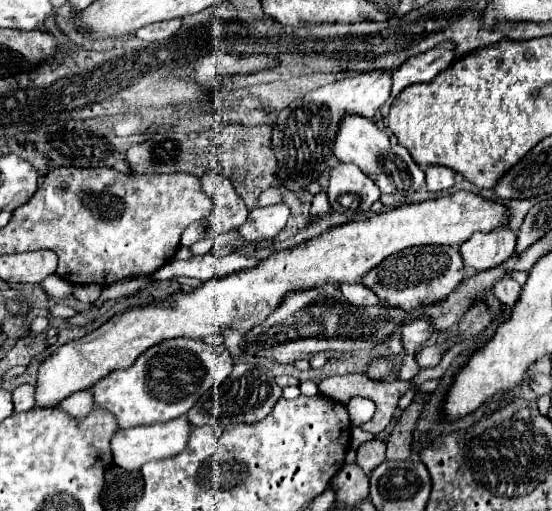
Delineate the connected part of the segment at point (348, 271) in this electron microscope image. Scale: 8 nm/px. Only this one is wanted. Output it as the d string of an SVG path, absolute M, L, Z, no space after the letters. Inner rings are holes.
M456 191L452 195L444 195L444 197L438 197L438 199L432 199L432 201L424 201L424 203L400 205L400 207L396 207L392 211L378 213L378 215L366 219L366 221L352 221L352 223L334 227L334 229L322 233L318 239L300 243L298 249L272 253L268 259L260 261L258 267L254 267L252 271L240 271L240 273L228 275L224 279L210 279L210 281L206 281L204 285L200 285L198 289L194 289L188 295L178 291L172 297L168 297L166 301L156 301L154 305L148 305L148 307L136 307L136 309L130 309L126 313L118 313L108 323L104 323L102 327L98 327L92 333L84 335L82 339L76 339L76 341L70 341L70 343L58 347L58 351L54 355L50 355L40 365L36 391L34 391L36 407L38 409L58 407L66 397L70 397L76 391L90 389L100 379L104 379L110 371L128 369L146 349L150 349L152 345L158 345L160 341L174 339L174 337L204 339L208 335L220 333L226 327L238 329L238 331L244 333L250 327L254 327L256 323L262 323L280 305L280 301L290 291L316 287L316 285L322 285L322 283L328 283L328 281L334 281L334 283L360 283L362 277L368 271L378 267L392 253L398 253L402 249L414 247L414 245L452 245L452 247L460 247L472 233L476 233L476 231L492 231L492 229L504 225L506 215L508 215L508 211L500 203L488 201L488 199L484 199L480 195L474 195L474 193L468 193L468 191Z

